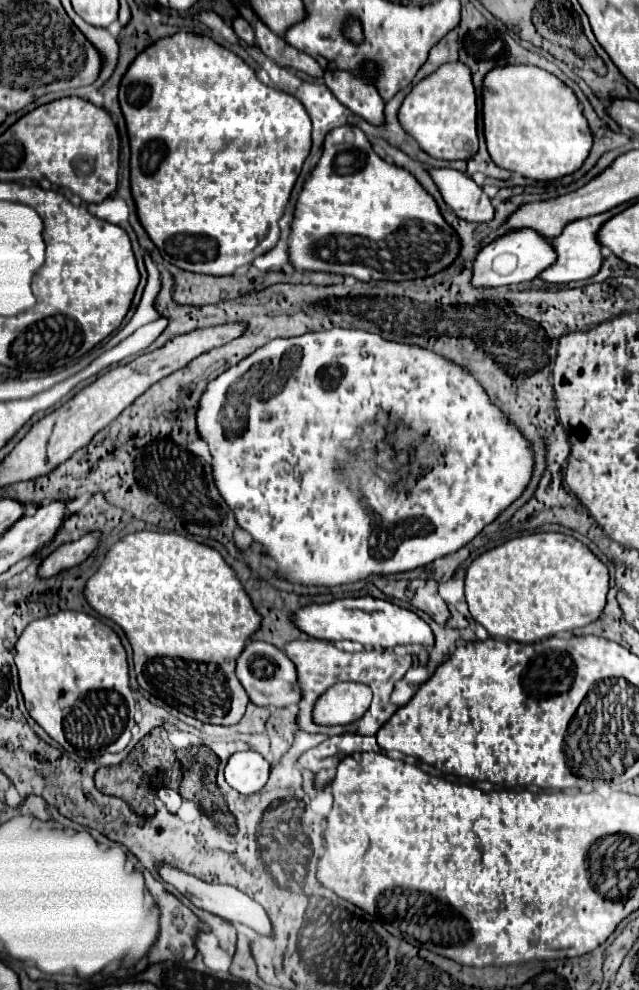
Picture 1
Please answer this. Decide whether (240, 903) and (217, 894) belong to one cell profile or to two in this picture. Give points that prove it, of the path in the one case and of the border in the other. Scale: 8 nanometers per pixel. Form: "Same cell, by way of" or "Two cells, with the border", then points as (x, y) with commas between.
Same cell, by way of (229, 902)

